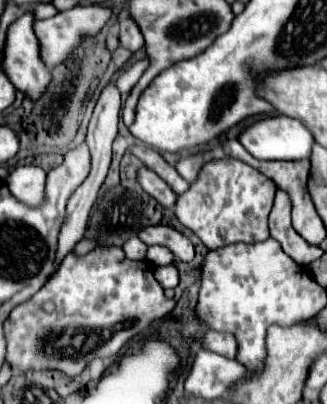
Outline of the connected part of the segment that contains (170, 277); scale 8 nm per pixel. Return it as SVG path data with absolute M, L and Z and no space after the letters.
M167 264L161 268L155 268L155 278L157 282L167 290L167 288L175 288L179 282L179 270L175 264Z

